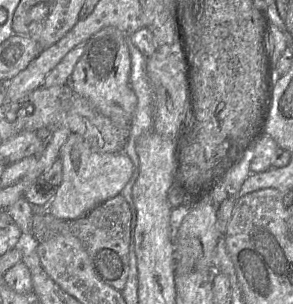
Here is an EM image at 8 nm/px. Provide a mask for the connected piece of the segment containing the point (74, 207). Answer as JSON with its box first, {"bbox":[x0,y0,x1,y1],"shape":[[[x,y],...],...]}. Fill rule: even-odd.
{"bbox":[49,133,134,219],"shape":[[[77,133],[69,135],[60,149],[59,157],[63,162],[62,182],[49,204],[49,213],[59,219],[81,218],[100,204],[117,196],[134,172],[133,162],[125,152],[97,152]]]}

